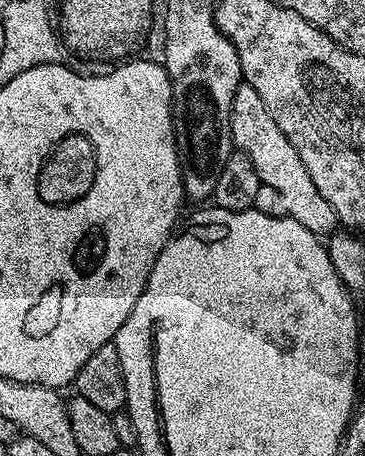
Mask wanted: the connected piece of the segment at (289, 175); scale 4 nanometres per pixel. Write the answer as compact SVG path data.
M242 83L234 93L234 106L230 112L230 130L235 150L252 159L252 167L256 167L256 175L260 175L263 186L271 189L282 200L285 216L296 219L296 223L308 227L318 237L329 238L339 228L340 222L336 211L332 211L332 203L316 191L316 183L312 183L312 175L308 175L308 167L304 167L304 159L296 155L296 147L288 143L288 135L276 127L276 119L264 107L264 99L256 95L251 85Z

